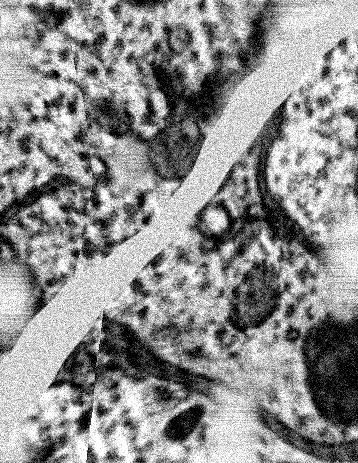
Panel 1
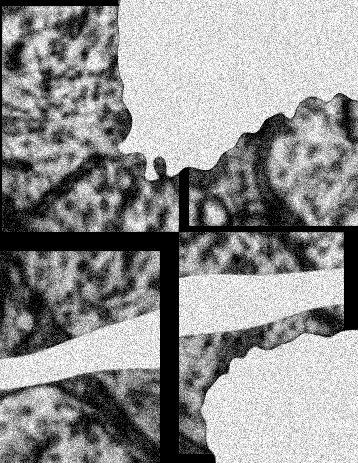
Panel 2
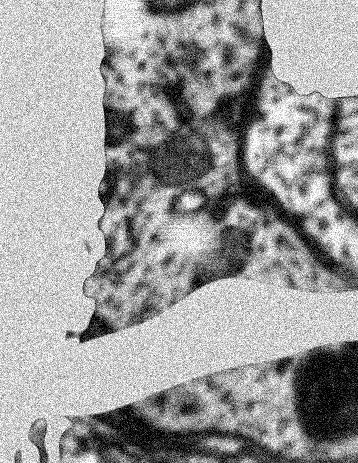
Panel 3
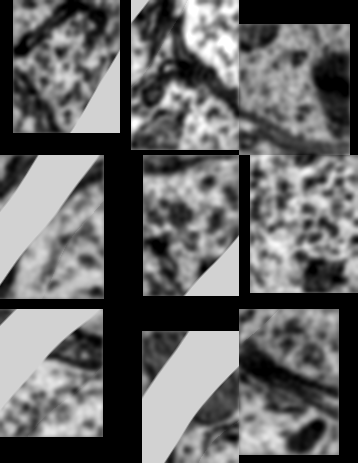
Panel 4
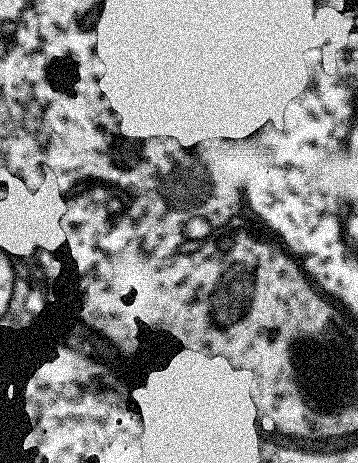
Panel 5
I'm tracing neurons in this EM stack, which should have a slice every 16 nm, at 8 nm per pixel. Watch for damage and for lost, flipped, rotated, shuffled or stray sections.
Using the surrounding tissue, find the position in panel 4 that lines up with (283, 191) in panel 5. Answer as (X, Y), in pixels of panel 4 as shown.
(215, 25)

